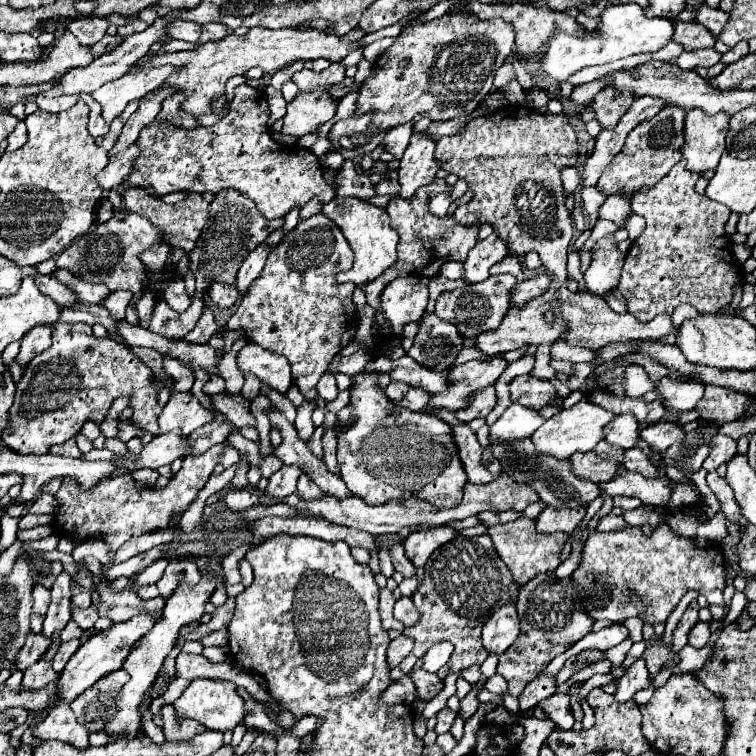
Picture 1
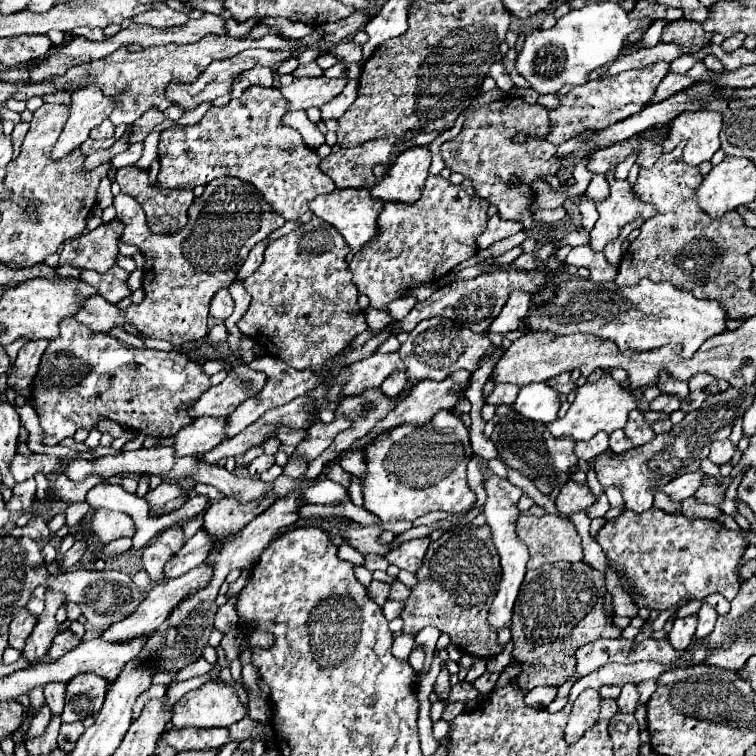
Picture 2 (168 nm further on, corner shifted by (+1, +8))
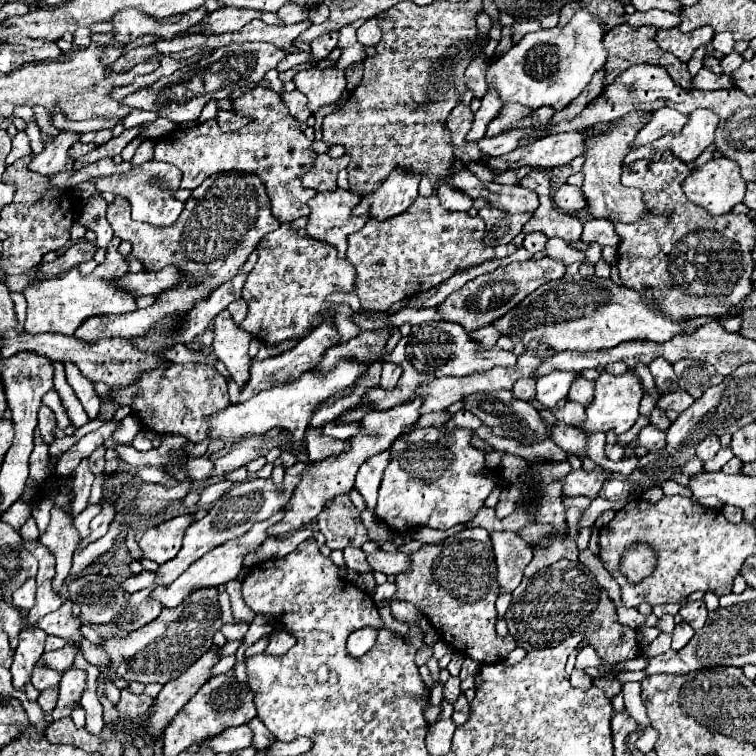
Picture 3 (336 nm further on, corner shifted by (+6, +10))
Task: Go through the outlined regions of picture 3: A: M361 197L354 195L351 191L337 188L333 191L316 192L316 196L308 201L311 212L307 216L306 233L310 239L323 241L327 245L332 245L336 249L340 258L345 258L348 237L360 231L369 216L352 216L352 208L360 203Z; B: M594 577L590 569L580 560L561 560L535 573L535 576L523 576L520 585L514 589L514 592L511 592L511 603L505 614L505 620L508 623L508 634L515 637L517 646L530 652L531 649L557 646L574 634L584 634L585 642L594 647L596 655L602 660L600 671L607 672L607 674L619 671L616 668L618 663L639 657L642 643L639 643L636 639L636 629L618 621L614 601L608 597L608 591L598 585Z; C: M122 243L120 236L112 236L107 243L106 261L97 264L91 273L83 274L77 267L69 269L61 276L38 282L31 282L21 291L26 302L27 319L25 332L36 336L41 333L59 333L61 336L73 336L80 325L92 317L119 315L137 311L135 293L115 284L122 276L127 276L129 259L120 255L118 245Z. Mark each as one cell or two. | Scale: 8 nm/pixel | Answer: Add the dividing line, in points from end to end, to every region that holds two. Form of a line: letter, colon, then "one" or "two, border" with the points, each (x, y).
A: one
B: one
C: one

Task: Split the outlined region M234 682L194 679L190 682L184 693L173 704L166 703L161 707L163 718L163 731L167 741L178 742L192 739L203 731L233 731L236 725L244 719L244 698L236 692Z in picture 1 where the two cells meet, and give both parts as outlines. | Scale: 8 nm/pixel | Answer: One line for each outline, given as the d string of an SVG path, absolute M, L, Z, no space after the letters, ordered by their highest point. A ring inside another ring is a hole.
M194 679L190 682L184 693L173 703L175 717L180 720L190 719L203 725L206 730L218 731L222 734L225 731L233 731L236 725L241 724L244 719L244 698L236 692L234 682Z
M166 703L161 707L163 731L167 741L178 742L192 739L198 733L206 731L203 725L190 719L176 719L173 704Z

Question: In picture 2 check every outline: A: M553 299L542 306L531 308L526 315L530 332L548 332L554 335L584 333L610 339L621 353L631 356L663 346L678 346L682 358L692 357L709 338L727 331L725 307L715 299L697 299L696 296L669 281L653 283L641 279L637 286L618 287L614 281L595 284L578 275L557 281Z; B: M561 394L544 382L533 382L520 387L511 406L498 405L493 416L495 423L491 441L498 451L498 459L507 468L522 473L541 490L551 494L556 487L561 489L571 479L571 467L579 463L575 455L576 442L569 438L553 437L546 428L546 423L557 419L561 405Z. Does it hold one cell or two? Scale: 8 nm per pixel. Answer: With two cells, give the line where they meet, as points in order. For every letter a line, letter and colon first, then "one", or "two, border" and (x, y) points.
A: one
B: two, border (509, 406), (522, 417), (545, 424)

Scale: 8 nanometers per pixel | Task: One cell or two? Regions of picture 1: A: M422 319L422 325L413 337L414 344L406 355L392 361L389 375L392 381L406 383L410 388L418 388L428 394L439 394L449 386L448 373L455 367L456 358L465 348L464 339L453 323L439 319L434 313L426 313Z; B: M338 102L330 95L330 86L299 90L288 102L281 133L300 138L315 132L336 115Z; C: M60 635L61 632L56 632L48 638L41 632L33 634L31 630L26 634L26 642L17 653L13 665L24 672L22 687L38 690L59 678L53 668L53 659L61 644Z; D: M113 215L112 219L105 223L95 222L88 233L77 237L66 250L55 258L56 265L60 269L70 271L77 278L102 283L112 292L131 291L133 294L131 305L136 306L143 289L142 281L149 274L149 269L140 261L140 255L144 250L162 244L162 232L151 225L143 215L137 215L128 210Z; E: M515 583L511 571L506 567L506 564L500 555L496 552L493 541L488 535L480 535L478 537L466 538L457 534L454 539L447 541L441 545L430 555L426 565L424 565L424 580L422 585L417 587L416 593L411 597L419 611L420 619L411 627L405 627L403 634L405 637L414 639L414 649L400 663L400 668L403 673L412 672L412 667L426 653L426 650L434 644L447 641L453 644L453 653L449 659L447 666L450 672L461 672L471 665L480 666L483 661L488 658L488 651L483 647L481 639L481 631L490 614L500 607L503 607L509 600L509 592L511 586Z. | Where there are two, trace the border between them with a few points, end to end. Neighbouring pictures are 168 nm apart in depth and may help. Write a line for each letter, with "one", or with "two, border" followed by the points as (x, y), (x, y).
A: two, border (406, 355), (408, 354), (419, 364), (428, 368), (440, 371), (448, 370)
B: one
C: two, border (51, 638), (47, 649), (37, 661), (23, 671)
D: one
E: one

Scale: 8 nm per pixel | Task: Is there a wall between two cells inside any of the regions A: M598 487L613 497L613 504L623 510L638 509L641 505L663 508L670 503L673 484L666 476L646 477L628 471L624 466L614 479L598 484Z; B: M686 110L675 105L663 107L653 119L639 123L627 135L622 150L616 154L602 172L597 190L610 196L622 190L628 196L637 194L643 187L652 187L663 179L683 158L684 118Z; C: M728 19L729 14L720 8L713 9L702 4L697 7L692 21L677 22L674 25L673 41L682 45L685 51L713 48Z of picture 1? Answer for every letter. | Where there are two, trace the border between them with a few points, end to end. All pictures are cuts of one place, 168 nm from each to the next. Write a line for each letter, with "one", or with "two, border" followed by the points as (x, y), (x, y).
A: two, border (613, 498), (617, 495), (631, 496), (643, 503)
B: one
C: two, border (692, 20), (700, 22), (716, 36)

